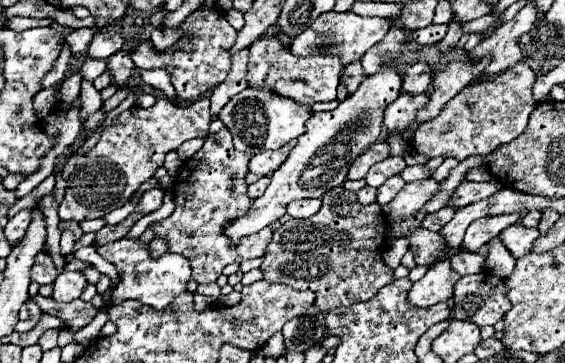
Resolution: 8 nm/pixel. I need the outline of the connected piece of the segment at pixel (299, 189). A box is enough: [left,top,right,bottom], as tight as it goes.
[225,65,399,241]

